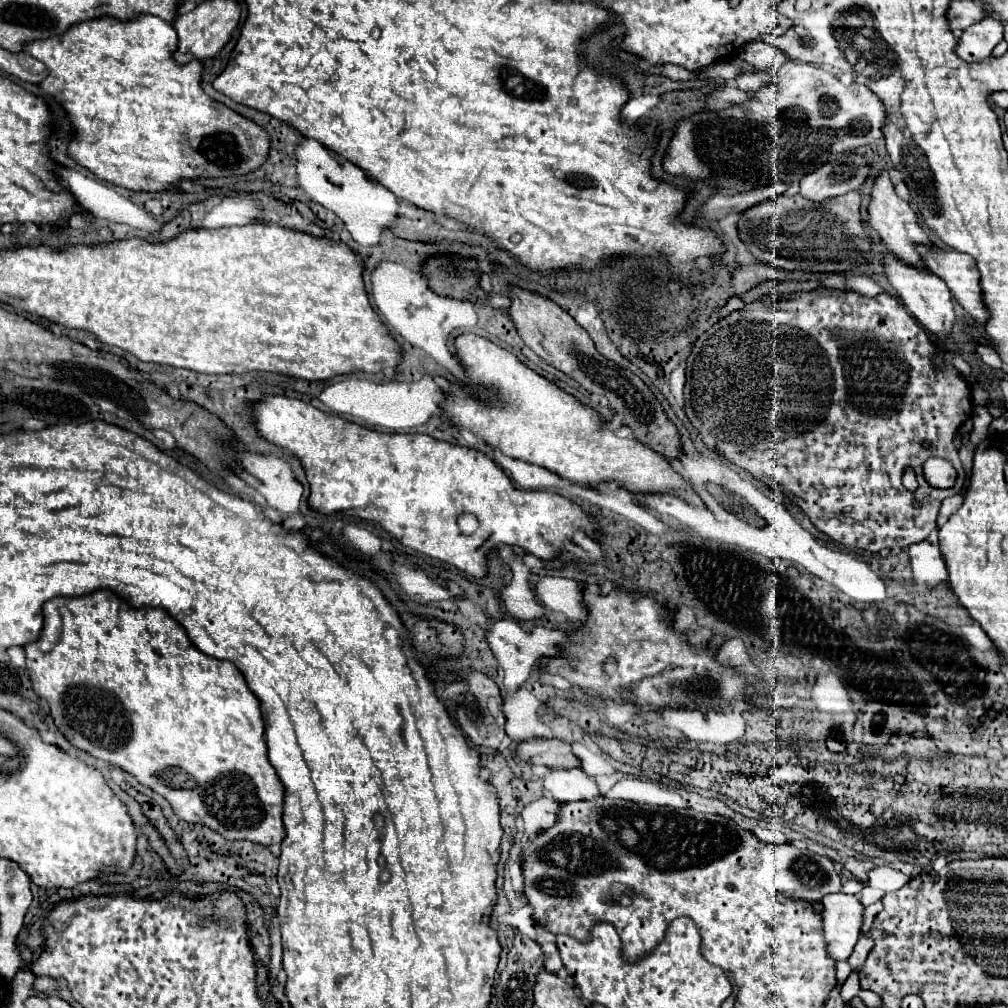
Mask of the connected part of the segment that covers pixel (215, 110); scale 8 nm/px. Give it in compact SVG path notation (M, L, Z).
M142 14L126 24L114 18L86 20L72 26L66 34L26 46L26 52L44 62L50 72L40 88L66 108L76 128L76 136L68 148L70 156L100 180L132 192L166 192L176 190L182 180L244 176L256 172L268 160L268 132L212 100L200 86L202 64L176 64L172 58L176 46L178 36L174 26L150 14Z

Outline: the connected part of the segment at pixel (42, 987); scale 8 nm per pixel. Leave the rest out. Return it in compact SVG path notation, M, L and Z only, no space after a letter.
M38 976L36 980L34 980L34 990L38 990L38 992L42 992L42 994L54 994L56 990L58 990L58 984L56 984L56 980L54 978L42 978L42 976Z

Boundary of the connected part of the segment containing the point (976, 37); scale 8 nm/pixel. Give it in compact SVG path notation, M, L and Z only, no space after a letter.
M982 18L980 22L966 28L958 40L956 52L966 62L980 62L992 56L992 50L1004 38L1004 24L996 18Z

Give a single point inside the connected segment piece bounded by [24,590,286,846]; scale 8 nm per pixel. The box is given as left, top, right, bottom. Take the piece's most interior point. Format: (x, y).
(124, 684)

